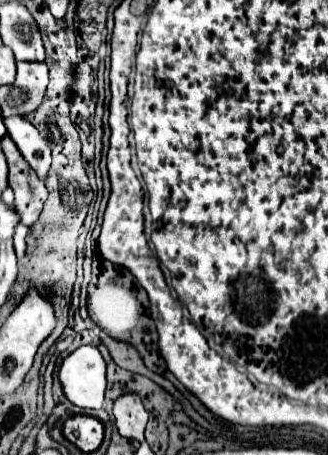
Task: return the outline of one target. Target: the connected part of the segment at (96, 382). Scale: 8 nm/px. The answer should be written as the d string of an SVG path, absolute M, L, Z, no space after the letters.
M80 346L68 354L58 370L64 396L80 408L100 410L106 390L106 362L96 346Z

